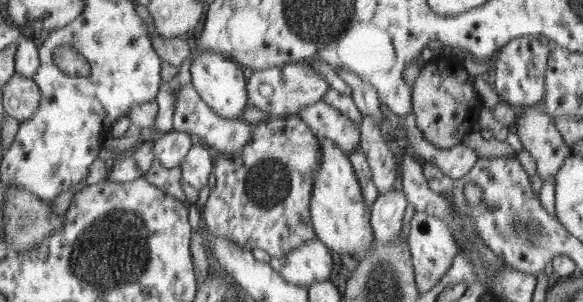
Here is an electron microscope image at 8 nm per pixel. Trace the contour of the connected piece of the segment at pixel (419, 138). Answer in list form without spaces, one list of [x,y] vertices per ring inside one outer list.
[[[413,111],[409,115],[403,116],[403,118],[403,124],[400,127],[407,130],[409,144],[411,144],[411,148],[417,156],[421,156],[425,162],[435,164],[437,169],[453,179],[461,178],[472,170],[475,161],[479,159],[475,150],[471,150],[463,144],[447,149],[437,147],[431,141],[425,139],[424,133],[417,127]]]

